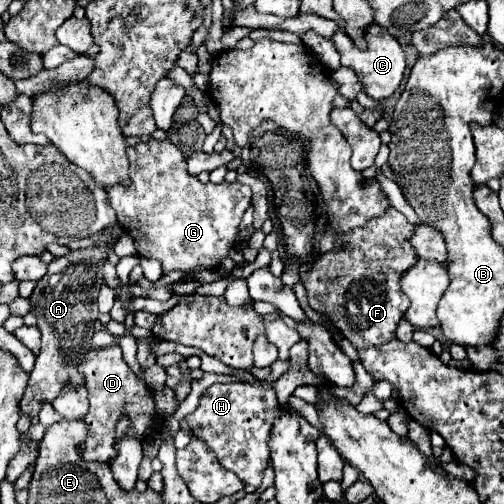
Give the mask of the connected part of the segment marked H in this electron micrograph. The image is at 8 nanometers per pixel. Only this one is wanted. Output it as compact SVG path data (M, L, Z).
M246 382L212 384L202 396L196 412L186 416L196 438L204 440L214 450L218 462L232 470L244 484L258 488L264 478L264 470L270 464L270 432L274 420L280 416L280 406L274 388L256 388Z

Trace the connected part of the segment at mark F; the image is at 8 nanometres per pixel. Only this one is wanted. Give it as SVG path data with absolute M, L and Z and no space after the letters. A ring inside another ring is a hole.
M388 208L384 216L346 232L342 246L320 254L306 272L300 272L310 308L328 316L358 350L392 340L398 320L410 308L410 300L400 288L400 276L418 260L416 250L408 244L412 228L404 214Z

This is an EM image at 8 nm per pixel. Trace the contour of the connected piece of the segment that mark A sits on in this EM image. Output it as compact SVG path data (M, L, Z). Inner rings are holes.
M112 228L104 230L96 242L98 248L74 250L64 258L56 258L48 264L46 276L36 284L30 304L32 314L38 320L38 328L42 332L42 350L36 356L36 364L30 372L30 380L20 402L20 408L30 418L38 416L42 406L52 404L56 396L64 390L66 384L80 386L84 384L84 376L80 376L80 364L86 360L86 354L92 348L94 322L98 320L98 288L102 286L102 260L106 260L106 248L112 242Z

